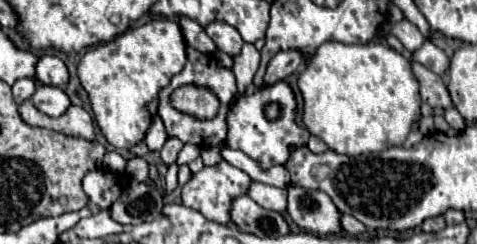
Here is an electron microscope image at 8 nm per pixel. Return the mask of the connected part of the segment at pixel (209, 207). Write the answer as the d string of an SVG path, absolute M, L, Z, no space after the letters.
M221 160L217 166L203 168L201 172L191 176L191 180L183 186L183 204L193 208L193 210L199 210L209 220L229 224L229 204L231 204L233 198L247 194L249 184L251 184L251 178L243 170L239 170L239 168L231 166L229 162Z

